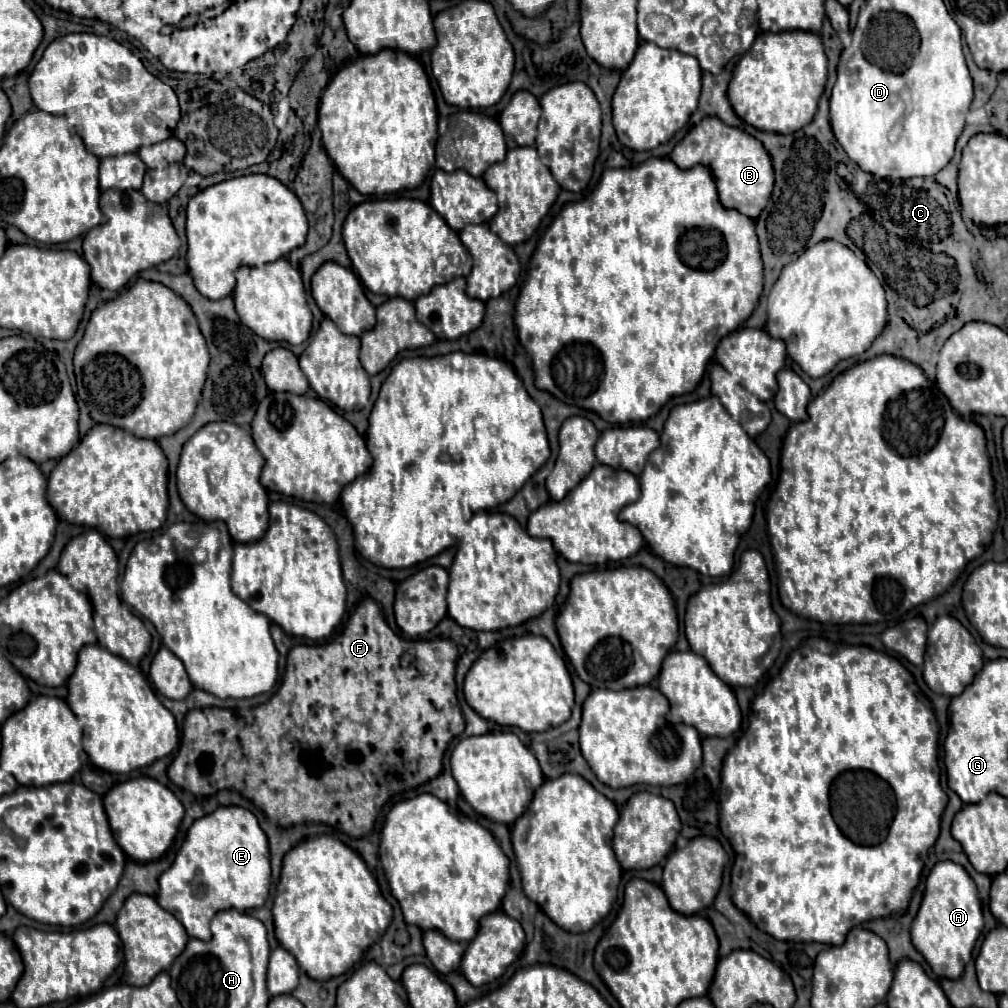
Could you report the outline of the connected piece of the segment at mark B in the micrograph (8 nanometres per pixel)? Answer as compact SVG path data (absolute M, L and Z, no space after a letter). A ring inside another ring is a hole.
M703 118L685 138L679 142L669 156L681 170L689 170L697 164L709 168L715 176L719 200L725 208L737 210L749 218L757 218L769 202L773 192L773 164L767 150L757 138L743 130L725 126L719 118Z

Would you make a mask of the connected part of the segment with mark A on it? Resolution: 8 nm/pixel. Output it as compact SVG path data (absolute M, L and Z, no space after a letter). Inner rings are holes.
M953 862L935 864L925 882L925 896L919 914L911 926L911 942L923 954L933 974L939 978L957 980L963 974L965 964L971 960L971 952L981 930L983 914L975 882L959 864Z

